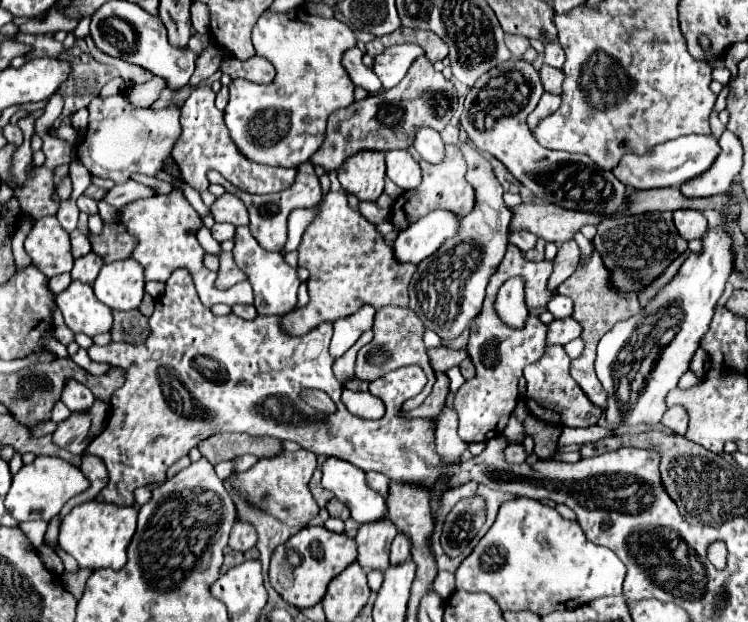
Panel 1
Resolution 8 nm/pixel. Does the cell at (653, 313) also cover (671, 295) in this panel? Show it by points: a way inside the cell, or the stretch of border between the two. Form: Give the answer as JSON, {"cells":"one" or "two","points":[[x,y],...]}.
{"cells":"one","points":[[659,303]]}

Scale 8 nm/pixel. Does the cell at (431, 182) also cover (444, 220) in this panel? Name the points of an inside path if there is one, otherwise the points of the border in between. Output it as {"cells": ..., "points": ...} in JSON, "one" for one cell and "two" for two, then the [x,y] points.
{"cells":"two","points":[[397,232],[409,228],[414,222],[427,216],[434,210],[450,210],[455,215],[460,216],[461,219]]}

